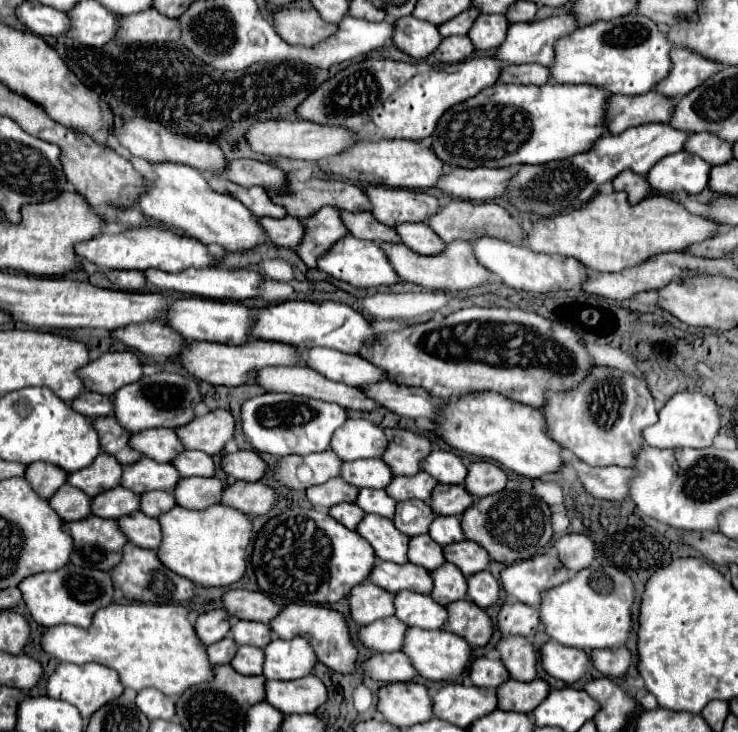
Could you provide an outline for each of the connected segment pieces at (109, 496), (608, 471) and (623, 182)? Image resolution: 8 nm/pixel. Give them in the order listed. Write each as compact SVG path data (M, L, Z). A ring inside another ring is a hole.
M114 487L108 489L106 493L100 493L92 499L92 515L104 517L104 519L118 519L122 515L138 511L138 495L132 493L130 489L124 487Z
M580 459L564 461L564 467L576 471L584 491L596 499L622 501L628 497L628 481L634 477L634 469L622 467L590 467Z
M632 171L620 173L620 175L612 181L612 185L614 185L614 191L626 191L626 193L628 193L628 201L630 201L632 205L636 205L642 197L650 195L650 185L648 185L646 177L636 175L636 173L632 173Z

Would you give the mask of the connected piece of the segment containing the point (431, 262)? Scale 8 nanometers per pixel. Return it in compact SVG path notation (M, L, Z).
M454 241L446 247L444 253L434 255L434 257L418 255L418 253L410 251L410 247L406 247L406 245L390 245L390 243L384 245L384 243L380 243L380 247L386 251L390 263L394 265L394 269L402 277L402 281L410 281L410 283L416 283L416 285L422 285L428 289L436 289L436 291L444 291L444 293L456 293L456 291L482 287L484 283L494 279L494 275L478 263L478 259L474 257L472 245L468 241Z

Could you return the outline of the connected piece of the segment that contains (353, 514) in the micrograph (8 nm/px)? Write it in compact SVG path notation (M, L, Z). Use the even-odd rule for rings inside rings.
M338 503L338 505L334 505L330 509L330 517L334 517L338 523L342 523L344 527L348 527L348 529L354 531L356 525L358 525L358 521L362 521L364 513L354 503Z

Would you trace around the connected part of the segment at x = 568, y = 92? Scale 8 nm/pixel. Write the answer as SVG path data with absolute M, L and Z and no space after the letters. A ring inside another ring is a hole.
M494 83L490 89L482 89L482 93L470 97L470 101L462 101L450 107L438 121L432 133L434 153L446 163L454 167L512 167L512 165L540 165L556 159L566 159L576 153L584 153L594 145L596 139L604 133L602 115L606 113L608 93L600 87L590 85L562 85L562 83L546 83L546 85L506 85Z

